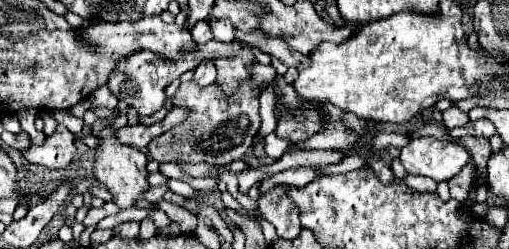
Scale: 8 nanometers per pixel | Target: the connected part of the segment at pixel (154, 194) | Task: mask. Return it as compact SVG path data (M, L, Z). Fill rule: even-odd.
M159 185L159 187L149 187L145 193L143 193L143 199L149 201L149 203L155 203L155 201L161 201L163 199L163 193L167 193L167 185Z

